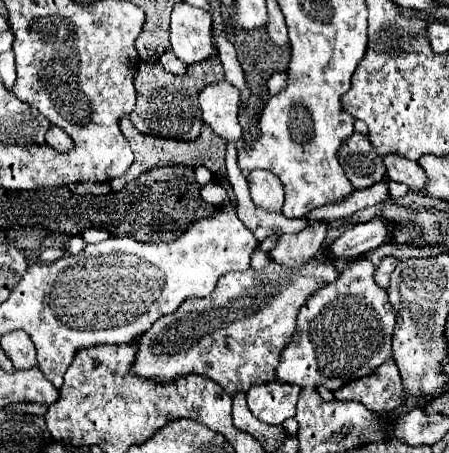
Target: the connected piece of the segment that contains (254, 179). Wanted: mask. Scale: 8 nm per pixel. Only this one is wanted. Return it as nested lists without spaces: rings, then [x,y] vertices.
[[[253,170],[247,176],[251,200],[267,210],[267,212],[281,212],[283,208],[283,184],[281,180],[267,170]]]

